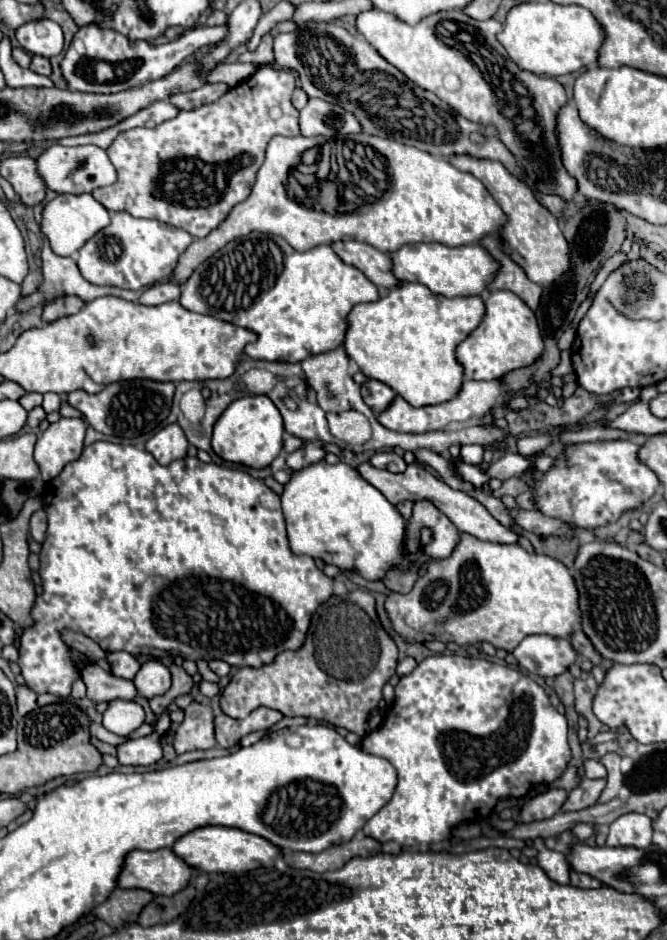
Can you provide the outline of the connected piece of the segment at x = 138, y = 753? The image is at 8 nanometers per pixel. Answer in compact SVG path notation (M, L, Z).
M164 714L154 724L154 730L148 736L136 738L136 740L128 740L128 742L116 746L118 762L120 764L130 764L130 766L150 766L150 764L156 764L162 758L160 738L168 730L168 726L170 726L170 718L168 718L168 714Z

